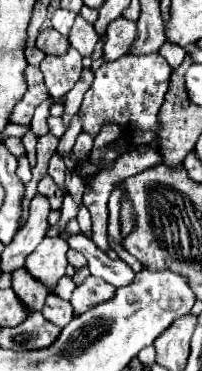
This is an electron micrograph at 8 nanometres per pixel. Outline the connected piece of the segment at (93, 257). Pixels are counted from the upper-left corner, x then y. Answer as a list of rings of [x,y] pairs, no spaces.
[[[82,233],[80,235],[66,235],[64,239],[72,249],[80,251],[86,259],[88,259],[88,267],[90,267],[90,273],[108,281],[110,285],[114,287],[120,287],[120,285],[126,285],[132,281],[134,277],[134,271],[130,269],[130,265],[126,265],[122,259],[110,259],[106,253],[102,253],[88,237],[84,237]]]

